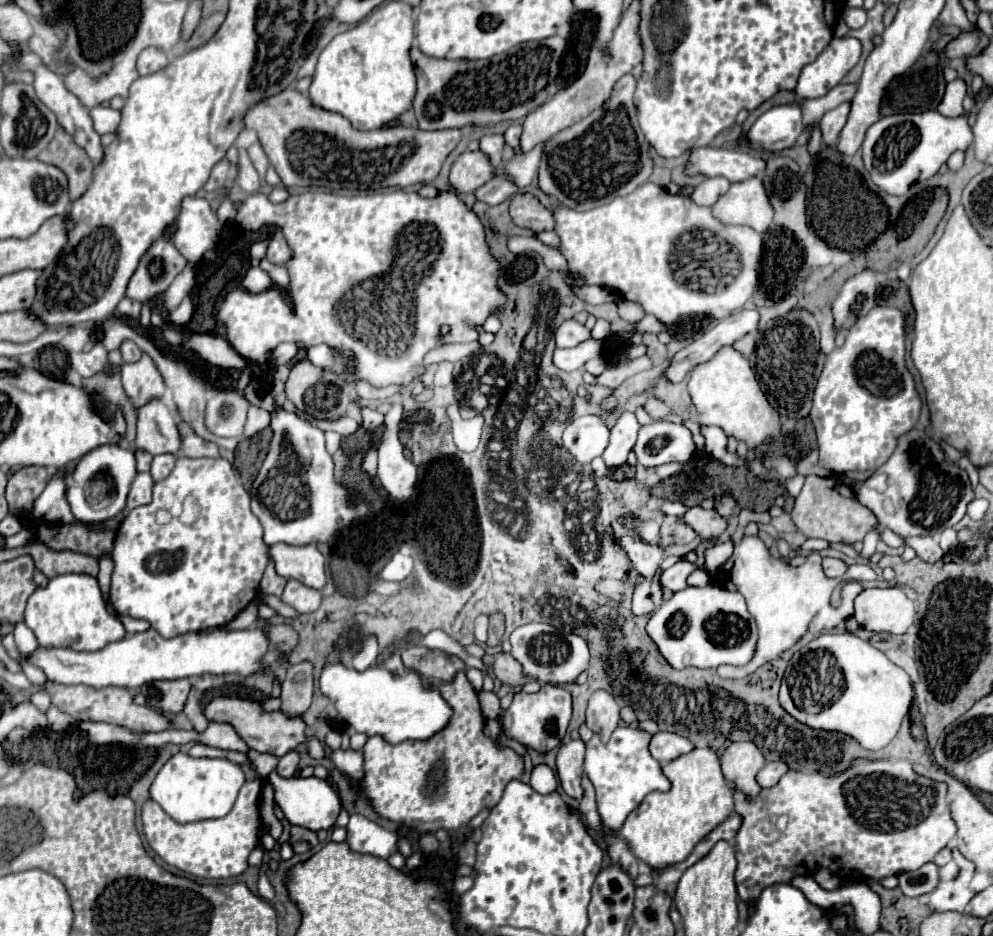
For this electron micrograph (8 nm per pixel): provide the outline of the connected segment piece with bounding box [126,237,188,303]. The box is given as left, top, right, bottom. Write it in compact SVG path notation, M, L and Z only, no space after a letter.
M158 239L142 257L136 273L128 283L126 297L134 301L148 301L158 293L164 293L174 277L186 267L186 259L176 251L168 239Z

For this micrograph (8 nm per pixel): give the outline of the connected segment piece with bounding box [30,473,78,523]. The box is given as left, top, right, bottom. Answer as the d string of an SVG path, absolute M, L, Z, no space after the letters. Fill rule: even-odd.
M56 473L48 481L46 489L38 495L36 503L32 503L30 515L34 519L44 519L50 523L78 523L68 507L64 491L66 491L66 481L60 473Z

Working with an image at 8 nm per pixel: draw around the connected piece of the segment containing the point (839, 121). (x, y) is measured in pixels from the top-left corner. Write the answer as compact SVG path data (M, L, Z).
M844 101L836 109L824 113L824 117L820 119L820 129L822 129L822 139L826 145L834 147L838 143L838 135L840 135L842 127L846 125L848 113L850 113L850 101Z

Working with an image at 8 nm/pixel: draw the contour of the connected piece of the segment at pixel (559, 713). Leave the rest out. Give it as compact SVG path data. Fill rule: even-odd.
M544 685L538 693L518 693L512 699L512 705L506 709L502 727L506 737L522 743L528 749L536 749L540 753L548 753L560 745L566 735L568 723L572 715L572 699L570 693L558 685Z

